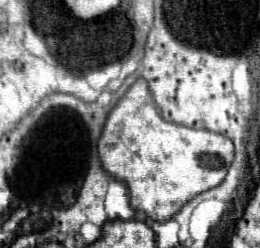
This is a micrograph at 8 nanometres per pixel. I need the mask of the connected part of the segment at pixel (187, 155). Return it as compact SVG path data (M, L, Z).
M138 78L128 88L128 92L120 98L120 102L110 110L102 136L98 140L98 156L100 156L102 168L112 178L116 178L128 186L130 206L134 210L142 210L148 218L152 218L156 222L168 222L198 192L216 188L226 178L226 168L230 168L232 158L234 158L234 146L222 134L166 122L152 102L146 80Z

